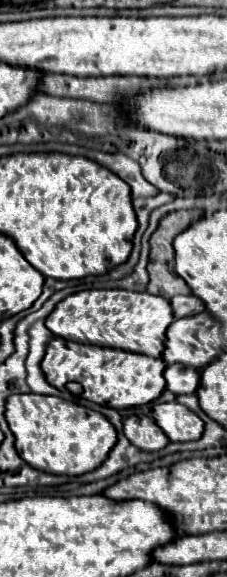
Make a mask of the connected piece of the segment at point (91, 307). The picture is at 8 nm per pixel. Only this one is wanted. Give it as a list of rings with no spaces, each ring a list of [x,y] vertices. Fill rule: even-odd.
[[[92,289],[68,295],[62,299],[52,315],[46,319],[46,327],[64,339],[114,347],[122,351],[142,353],[148,357],[162,357],[166,329],[174,321],[170,301],[160,295],[134,293],[124,289]]]

